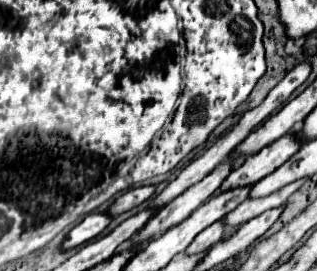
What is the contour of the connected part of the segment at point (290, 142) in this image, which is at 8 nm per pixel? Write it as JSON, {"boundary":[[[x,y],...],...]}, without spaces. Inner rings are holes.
{"boundary":[[[293,133],[281,137],[273,145],[263,147],[259,153],[251,155],[241,165],[237,165],[235,171],[231,173],[231,177],[227,177],[223,181],[223,185],[217,189],[217,193],[225,193],[225,191],[231,191],[237,187],[255,185],[257,181],[261,181],[263,177],[273,173],[277,167],[281,167],[299,147],[301,147],[301,143],[295,139]]]}

